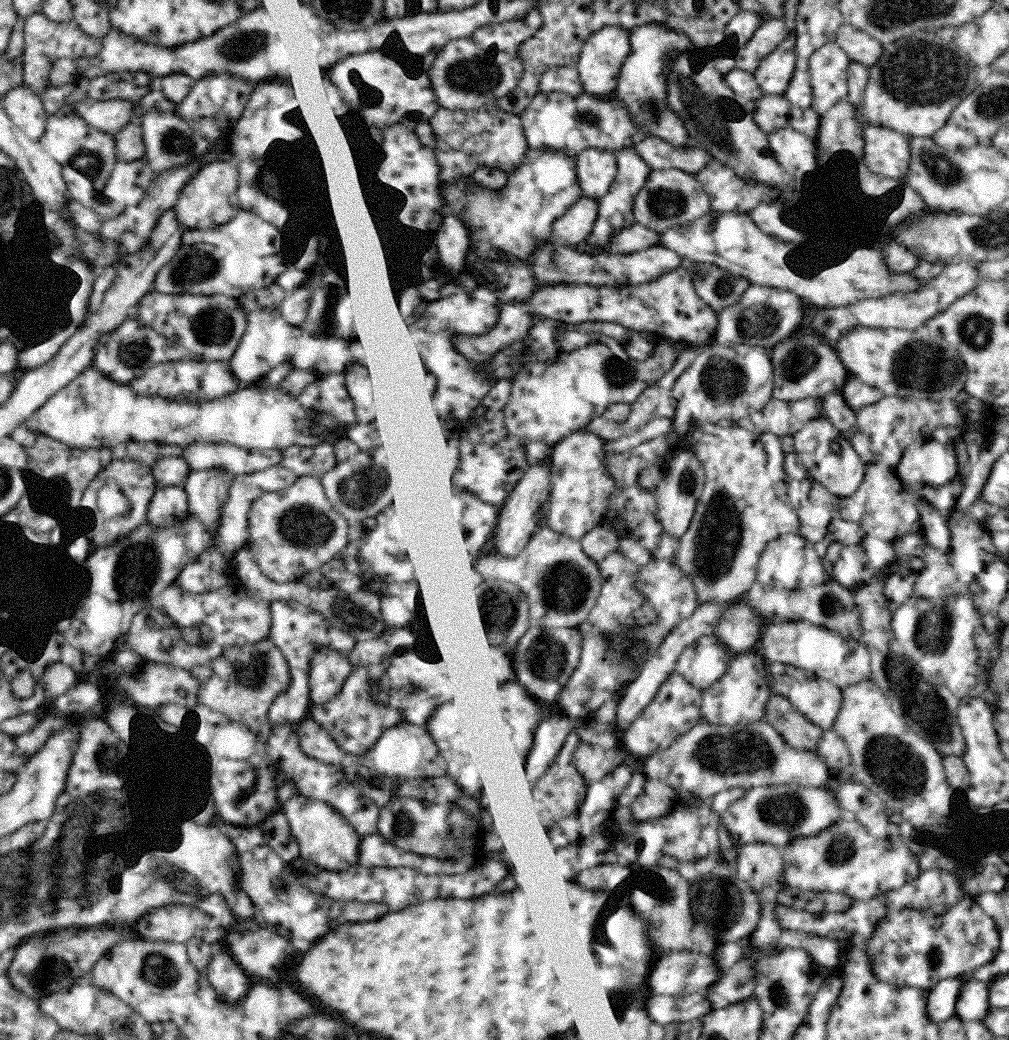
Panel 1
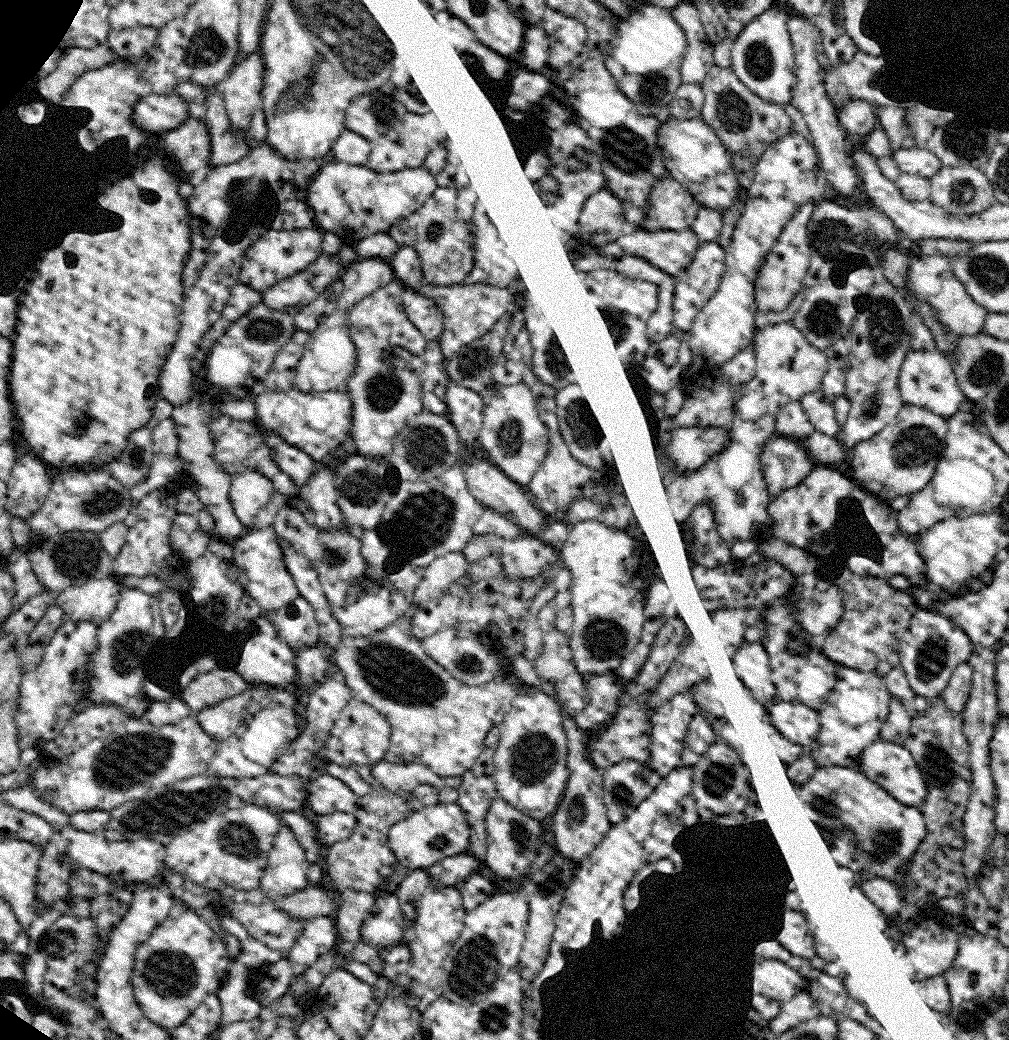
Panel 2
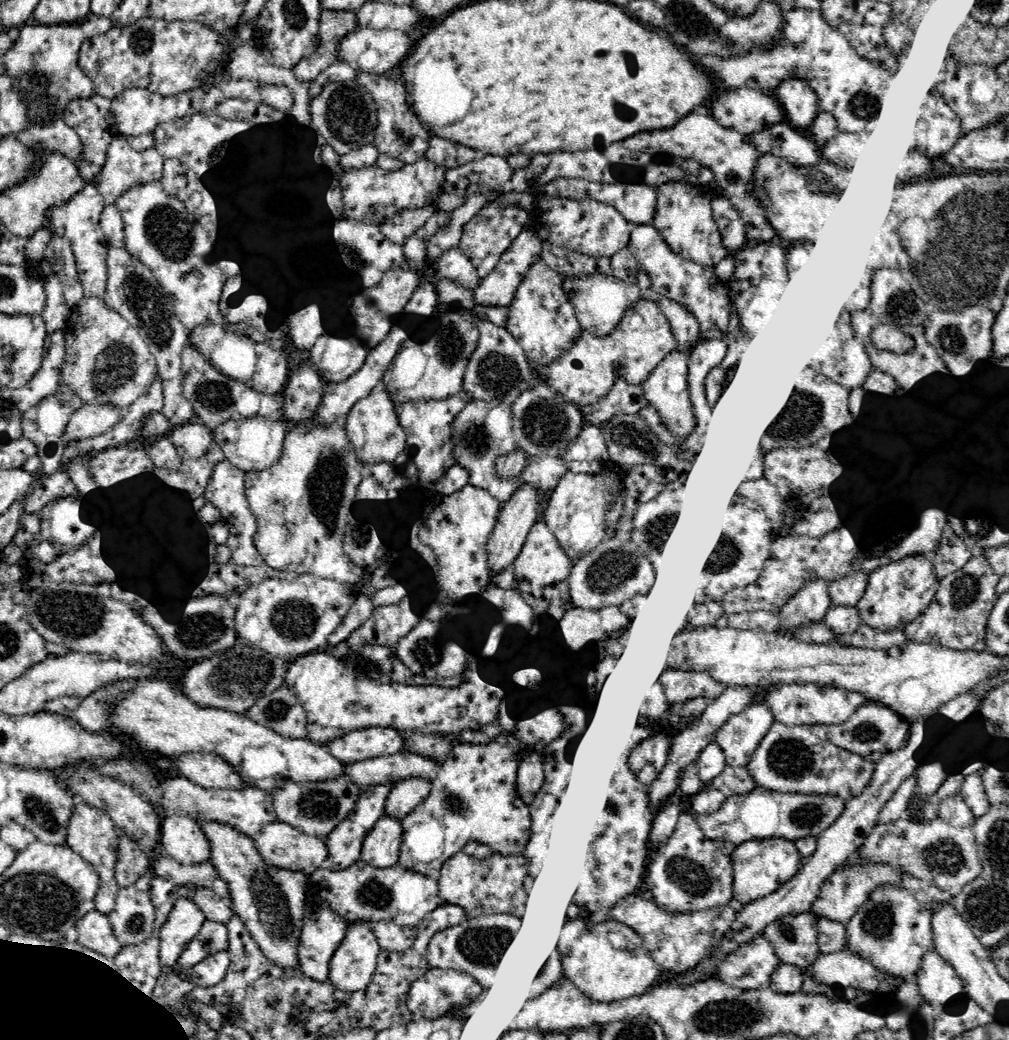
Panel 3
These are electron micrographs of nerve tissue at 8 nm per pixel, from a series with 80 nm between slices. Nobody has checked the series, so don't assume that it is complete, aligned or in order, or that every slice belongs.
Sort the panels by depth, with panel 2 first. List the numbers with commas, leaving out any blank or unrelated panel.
2, 1, 3

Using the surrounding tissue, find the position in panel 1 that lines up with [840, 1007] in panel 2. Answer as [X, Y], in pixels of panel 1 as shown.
[829, 0]

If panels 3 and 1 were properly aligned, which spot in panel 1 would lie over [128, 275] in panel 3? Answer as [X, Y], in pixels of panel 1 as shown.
[933, 723]

